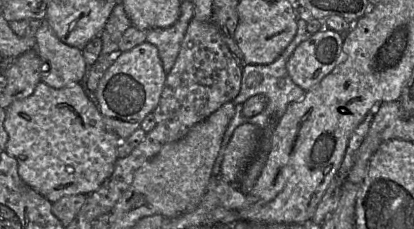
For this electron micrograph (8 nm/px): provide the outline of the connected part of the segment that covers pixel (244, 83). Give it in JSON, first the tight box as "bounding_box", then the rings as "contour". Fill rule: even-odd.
{"bounding_box":[212,17,310,176],"contour":[[[300,17],[297,21],[297,33],[291,43],[287,46],[287,48],[283,51],[283,53],[272,63],[265,65],[258,64],[241,64],[242,68],[242,79],[241,79],[241,88],[238,95],[234,98],[233,103],[235,104],[235,114],[230,121],[223,139],[220,151],[215,160],[212,176],[221,176],[221,164],[224,158],[226,146],[228,145],[234,130],[241,124],[245,122],[250,122],[256,126],[258,126],[261,130],[265,128],[265,126],[269,125],[271,121],[279,120],[283,114],[285,113],[289,104],[293,102],[300,101],[304,98],[306,91],[296,85],[291,77],[288,75],[287,71],[287,61],[295,48],[303,41],[307,40],[310,37],[309,32],[307,31],[307,21],[304,21]],[[256,94],[263,94],[268,99],[268,104],[264,111],[253,116],[253,117],[245,117],[242,113],[243,104],[252,96]]]}

